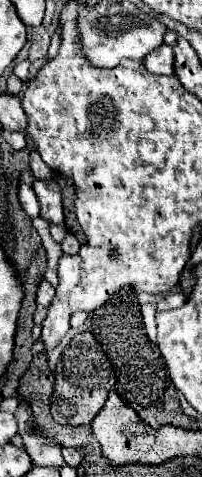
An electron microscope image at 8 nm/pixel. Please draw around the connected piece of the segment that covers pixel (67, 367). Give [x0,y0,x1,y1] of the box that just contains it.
[51,331,115,425]

